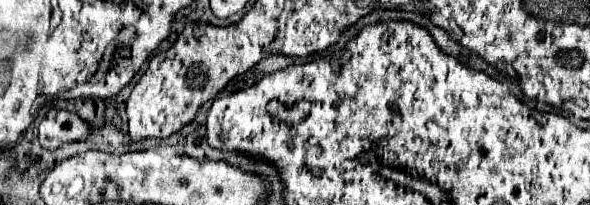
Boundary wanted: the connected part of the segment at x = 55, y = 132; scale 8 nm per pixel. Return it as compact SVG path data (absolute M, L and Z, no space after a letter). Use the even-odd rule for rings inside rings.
M47 110L39 124L39 142L43 148L55 150L67 142L81 142L91 136L91 126L75 112Z

